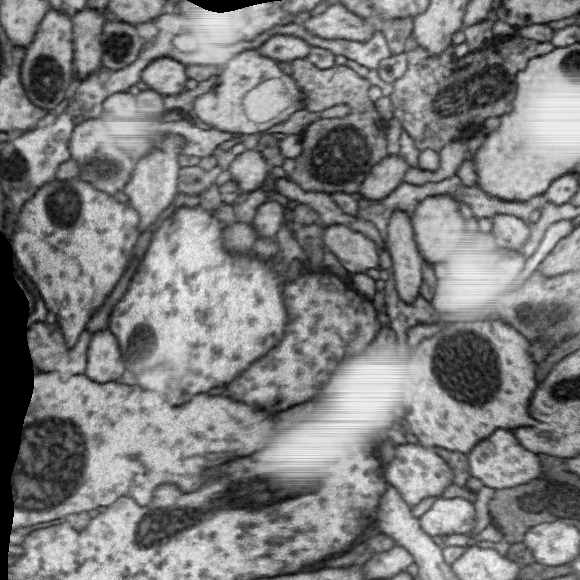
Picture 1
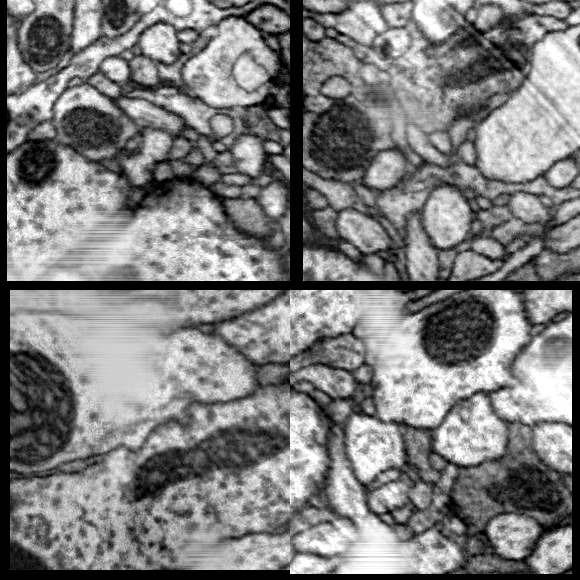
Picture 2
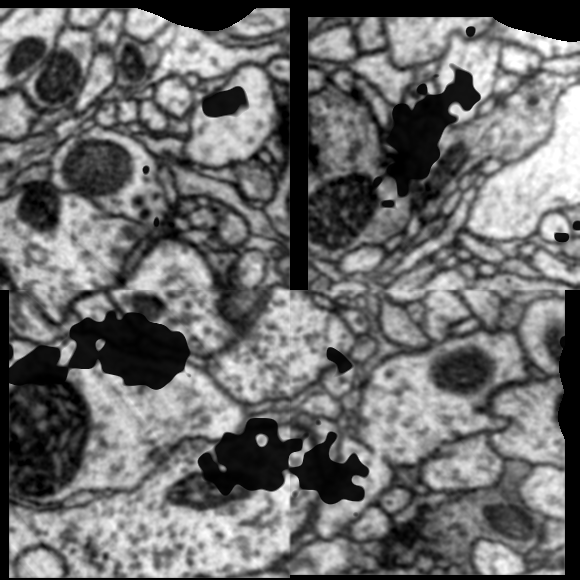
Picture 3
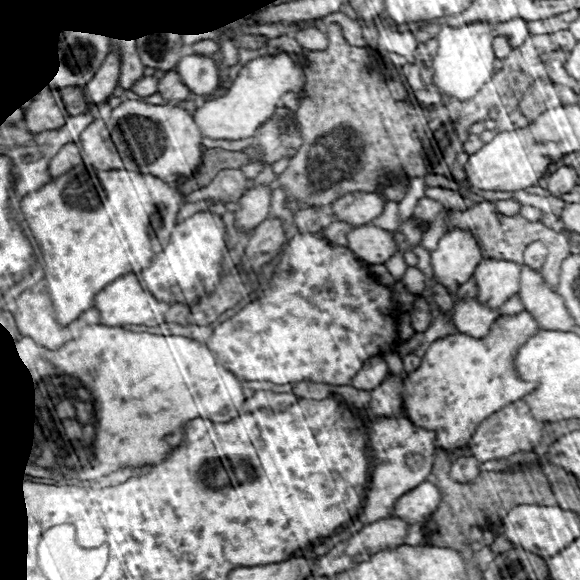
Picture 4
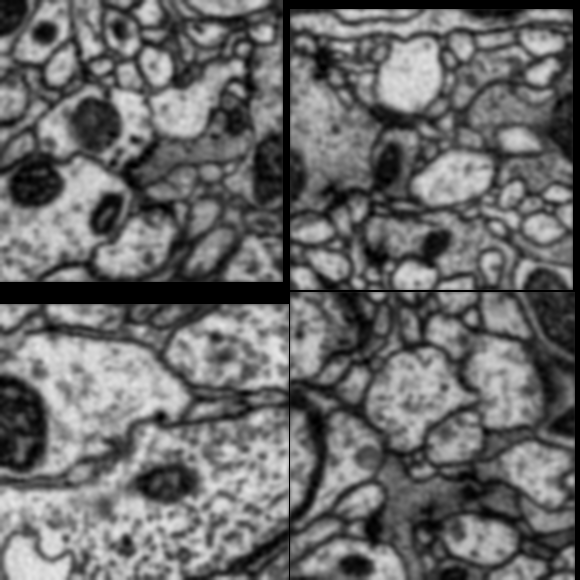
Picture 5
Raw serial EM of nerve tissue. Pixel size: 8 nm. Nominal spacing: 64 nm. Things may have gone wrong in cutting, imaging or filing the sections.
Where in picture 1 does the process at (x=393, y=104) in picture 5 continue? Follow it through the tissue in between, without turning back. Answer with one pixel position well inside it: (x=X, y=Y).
(x=447, y=6)

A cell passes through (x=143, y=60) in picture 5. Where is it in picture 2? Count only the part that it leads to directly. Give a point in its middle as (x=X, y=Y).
(x=159, y=43)

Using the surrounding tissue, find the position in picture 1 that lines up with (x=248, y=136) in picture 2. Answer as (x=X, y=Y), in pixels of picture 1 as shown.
(x=248, y=161)

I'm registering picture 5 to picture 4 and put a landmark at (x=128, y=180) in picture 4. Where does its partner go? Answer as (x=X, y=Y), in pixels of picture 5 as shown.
(x=82, y=169)

